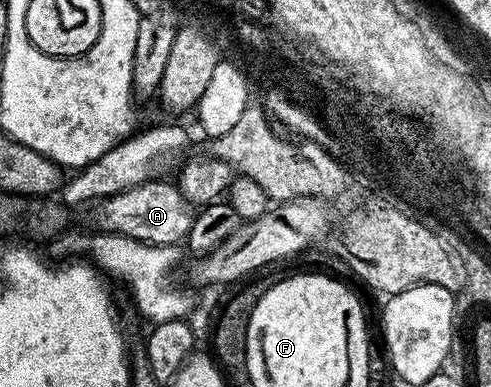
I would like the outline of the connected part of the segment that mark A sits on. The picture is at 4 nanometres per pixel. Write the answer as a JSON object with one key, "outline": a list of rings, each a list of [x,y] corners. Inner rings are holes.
{"outline":[[[147,180],[141,186],[103,198],[93,207],[89,224],[95,231],[110,231],[152,246],[177,246],[189,235],[195,211],[173,181]]]}

